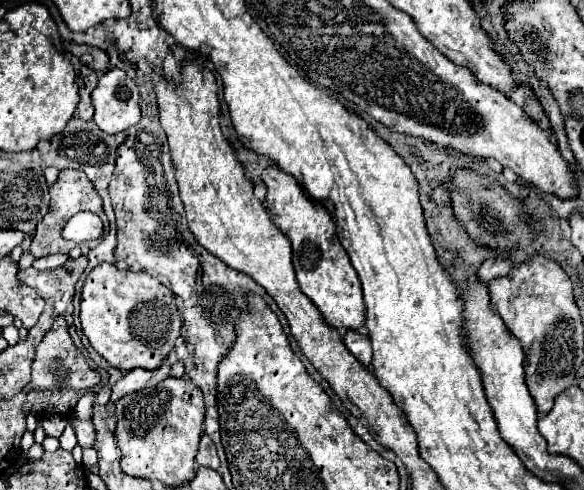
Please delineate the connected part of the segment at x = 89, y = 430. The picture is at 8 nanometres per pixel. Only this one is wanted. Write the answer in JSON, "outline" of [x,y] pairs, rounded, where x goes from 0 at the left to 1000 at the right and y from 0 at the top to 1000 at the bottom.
{"outline":[[[123,857],[130,890],[134,890],[134,906],[140,914],[158,914],[161,910],[161,869],[154,861],[130,861]]]}

